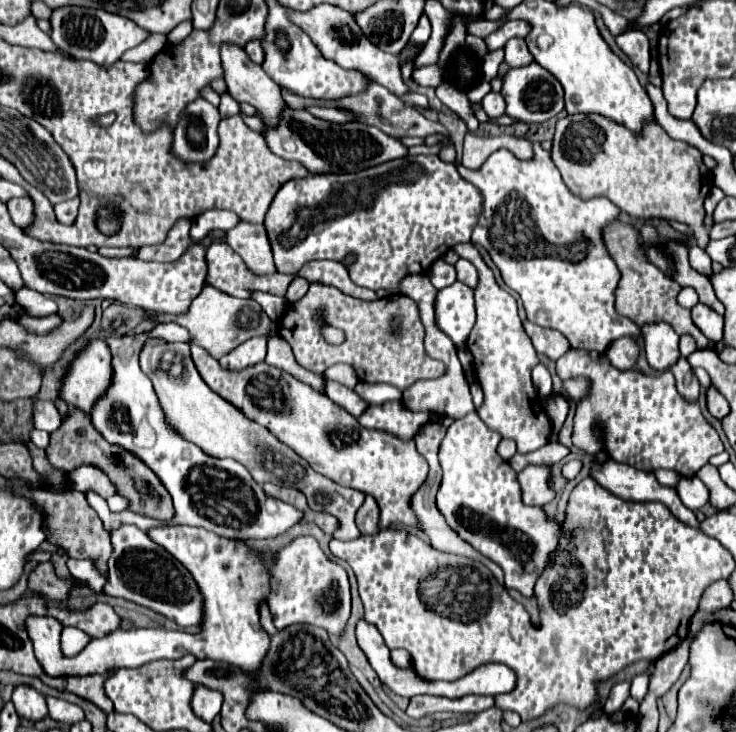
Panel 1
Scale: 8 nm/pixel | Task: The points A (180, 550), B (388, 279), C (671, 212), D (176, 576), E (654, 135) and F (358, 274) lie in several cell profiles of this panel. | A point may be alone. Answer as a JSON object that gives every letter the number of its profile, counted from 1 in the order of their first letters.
{"A":1,"B":2,"C":3,"D":4,"E":3,"F":2}

